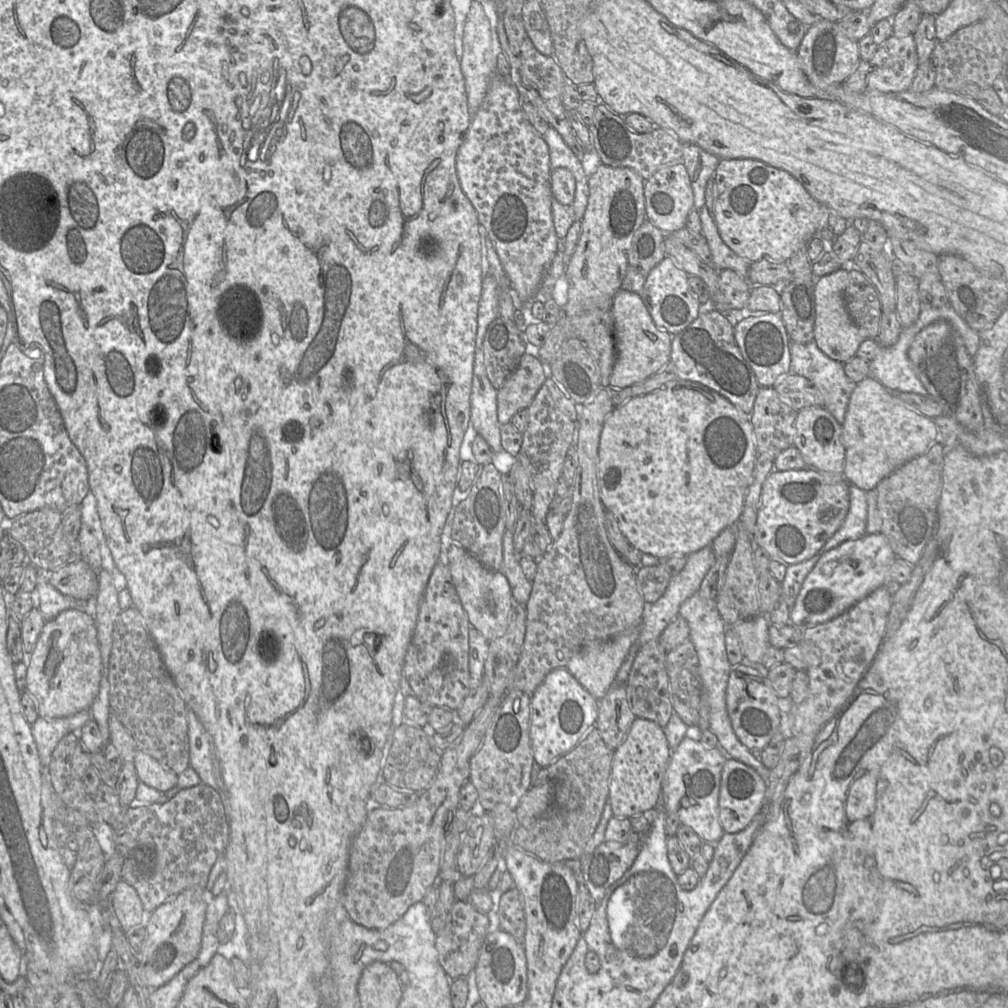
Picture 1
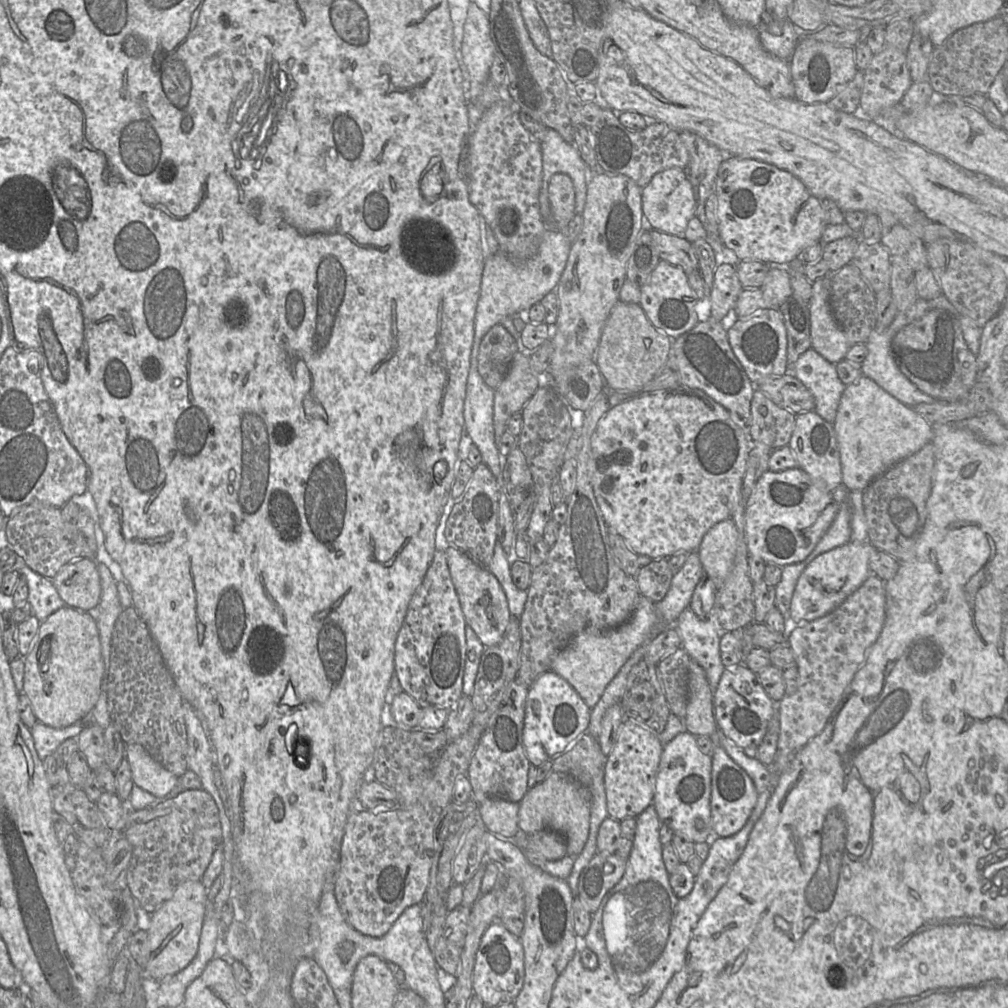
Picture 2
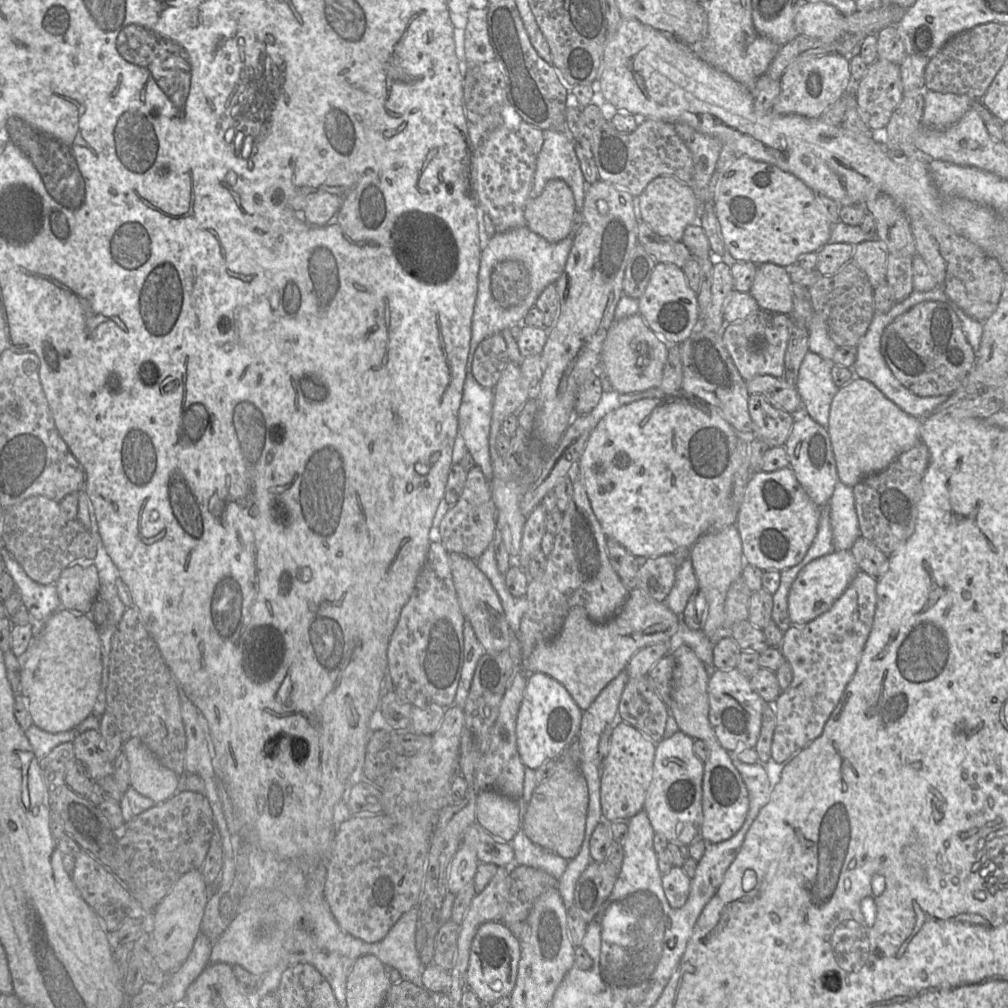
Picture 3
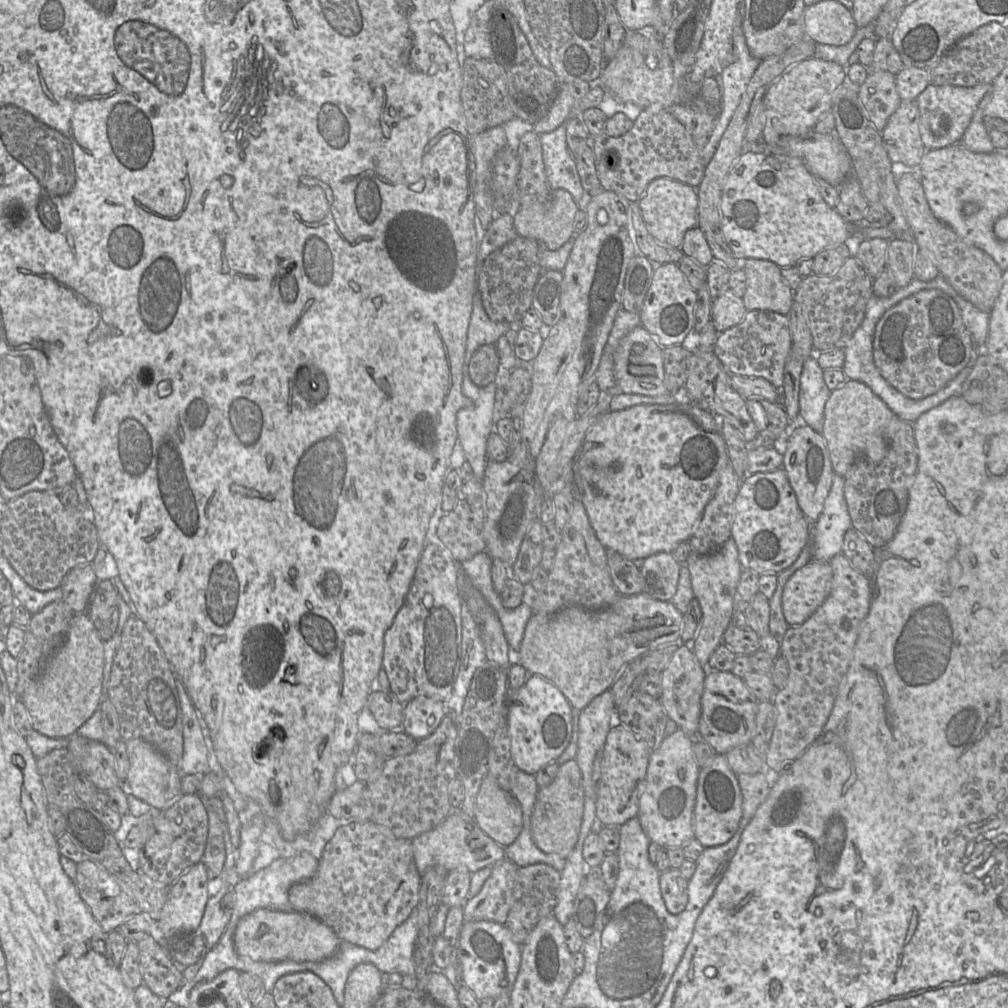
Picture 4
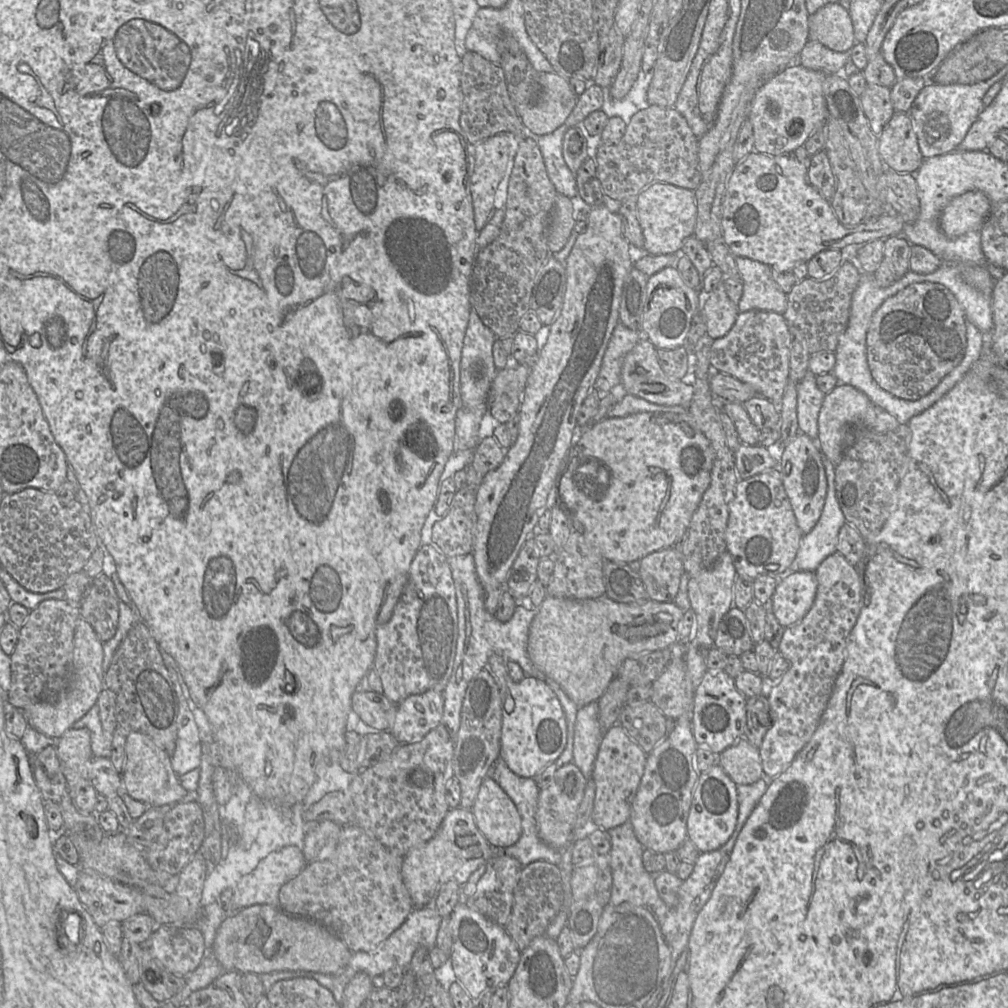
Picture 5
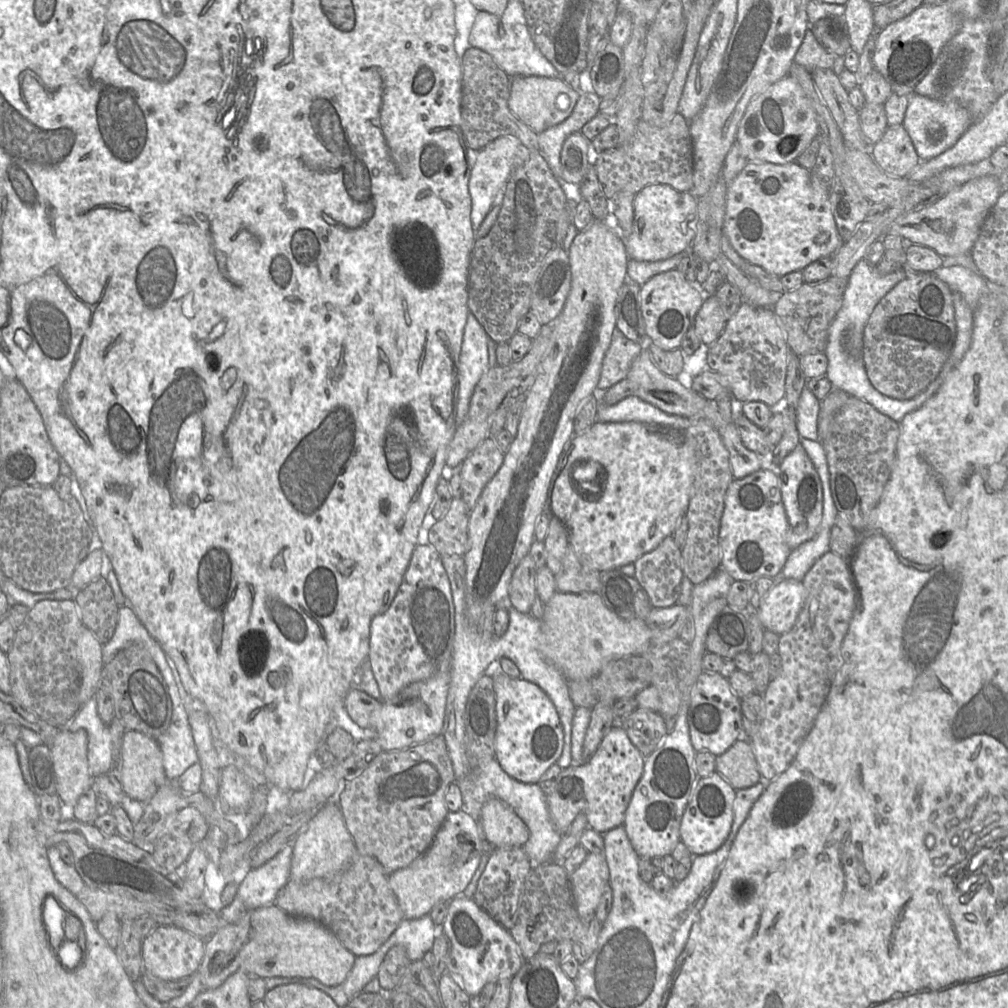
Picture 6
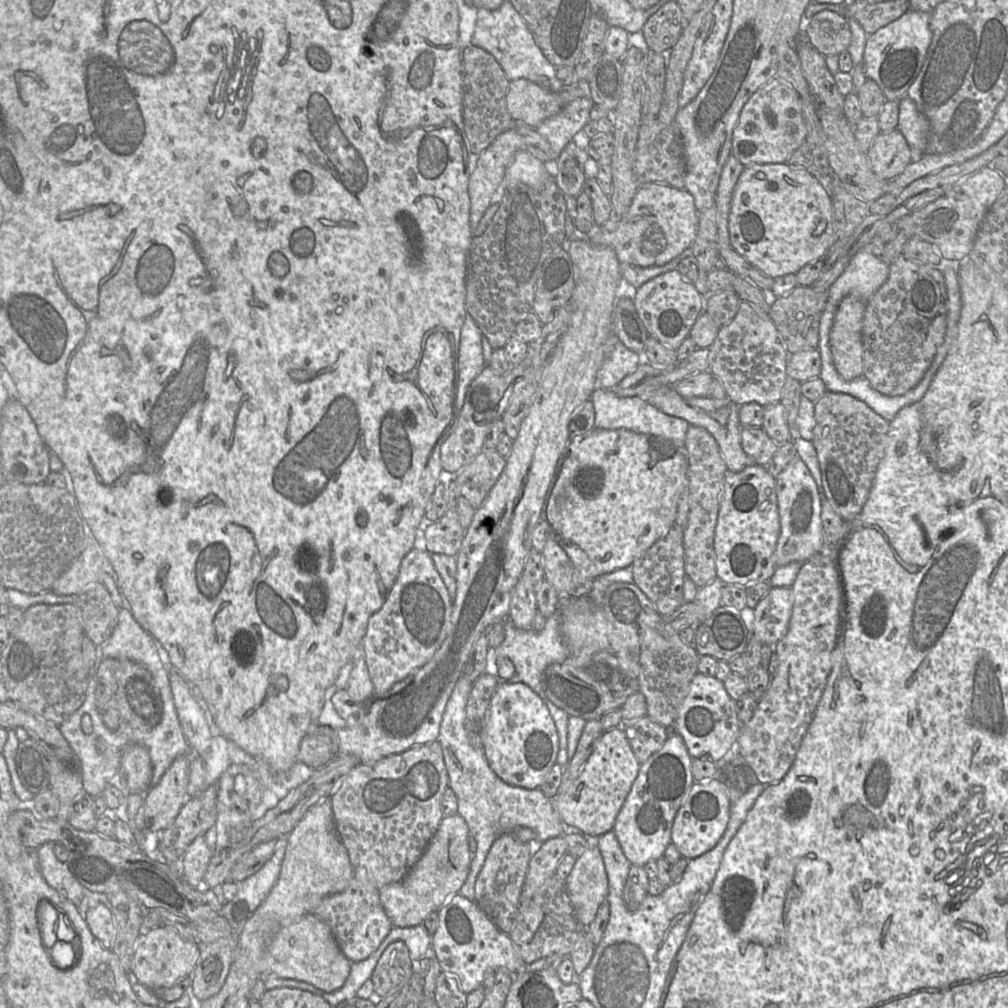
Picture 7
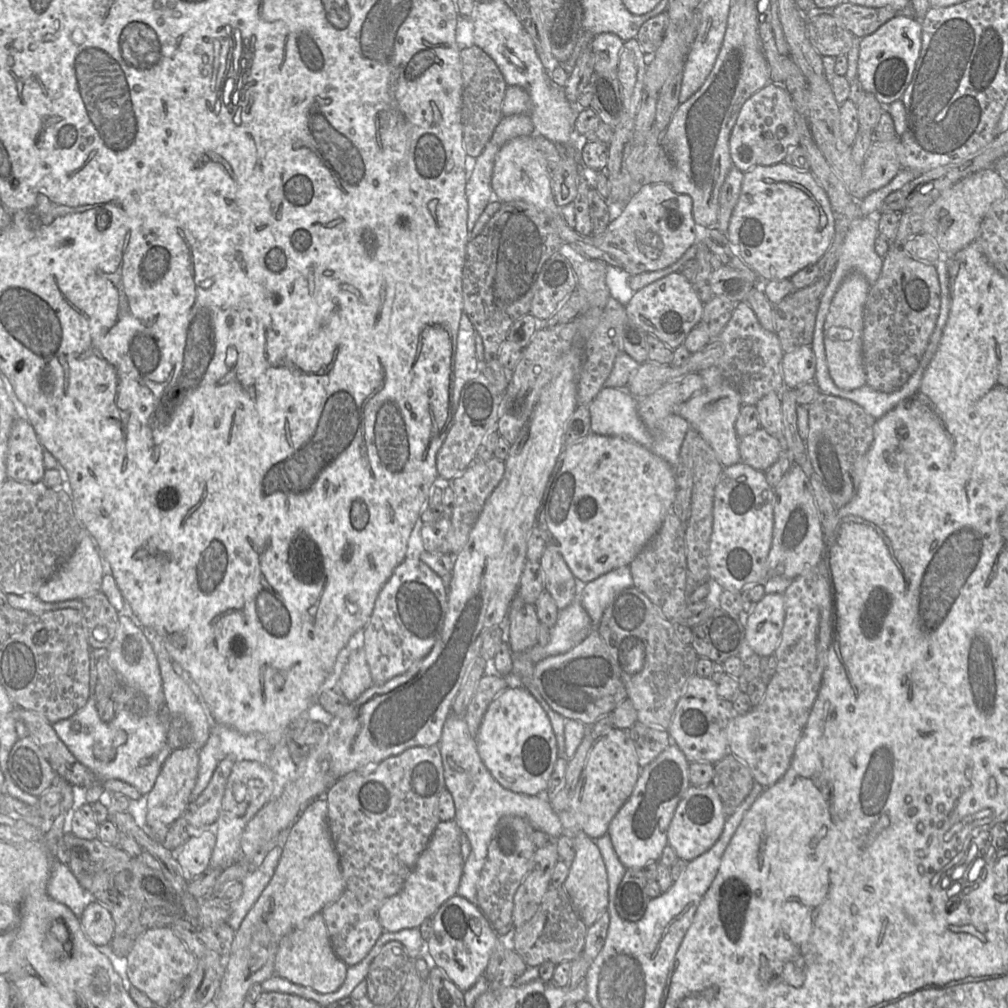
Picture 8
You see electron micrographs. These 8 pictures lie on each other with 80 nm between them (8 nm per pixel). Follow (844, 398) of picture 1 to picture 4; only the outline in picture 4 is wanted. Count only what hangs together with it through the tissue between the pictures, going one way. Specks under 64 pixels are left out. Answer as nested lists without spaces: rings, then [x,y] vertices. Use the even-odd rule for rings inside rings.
[[[816,355],[805,360],[800,376],[799,421],[818,433],[822,433],[824,425],[824,408],[831,391],[823,379],[823,369],[818,365]]]

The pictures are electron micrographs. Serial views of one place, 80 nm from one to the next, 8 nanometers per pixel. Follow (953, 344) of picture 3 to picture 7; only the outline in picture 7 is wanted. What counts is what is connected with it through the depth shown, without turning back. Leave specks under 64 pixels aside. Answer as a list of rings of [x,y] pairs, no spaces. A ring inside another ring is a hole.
[[[903,253],[889,265],[887,281],[880,287],[874,296],[867,302],[863,318],[862,341],[863,341],[863,375],[870,385],[878,392],[886,396],[900,396],[913,389],[923,379],[929,369],[938,348],[943,344],[947,329],[947,290],[942,272],[934,265],[916,263],[904,257]]]

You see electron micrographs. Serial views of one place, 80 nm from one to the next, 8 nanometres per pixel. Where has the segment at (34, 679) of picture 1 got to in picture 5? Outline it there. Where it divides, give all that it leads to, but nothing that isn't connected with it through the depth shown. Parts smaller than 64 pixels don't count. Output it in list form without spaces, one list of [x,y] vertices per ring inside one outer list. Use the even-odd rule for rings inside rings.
[[[79,617],[74,634],[73,658],[70,666],[69,684],[54,700],[38,701],[23,712],[29,725],[47,737],[59,739],[73,724],[97,703],[104,689],[103,642],[91,625]]]

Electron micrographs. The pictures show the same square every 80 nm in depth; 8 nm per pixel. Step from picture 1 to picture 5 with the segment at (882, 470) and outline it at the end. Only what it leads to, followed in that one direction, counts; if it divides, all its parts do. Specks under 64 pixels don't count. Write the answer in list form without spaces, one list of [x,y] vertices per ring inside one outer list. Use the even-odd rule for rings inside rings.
[[[838,384],[822,402],[818,417],[818,439],[822,454],[838,465],[850,444],[850,427],[874,405],[856,388]]]

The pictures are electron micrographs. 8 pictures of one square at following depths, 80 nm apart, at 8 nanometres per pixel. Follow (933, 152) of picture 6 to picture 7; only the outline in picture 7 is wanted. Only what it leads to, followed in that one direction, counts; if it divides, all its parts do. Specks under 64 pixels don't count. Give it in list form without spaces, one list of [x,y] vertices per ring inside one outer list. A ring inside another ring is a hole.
[[[907,96],[899,100],[897,129],[903,134],[910,147],[912,162],[920,160],[928,144],[930,124],[918,111],[914,101]]]

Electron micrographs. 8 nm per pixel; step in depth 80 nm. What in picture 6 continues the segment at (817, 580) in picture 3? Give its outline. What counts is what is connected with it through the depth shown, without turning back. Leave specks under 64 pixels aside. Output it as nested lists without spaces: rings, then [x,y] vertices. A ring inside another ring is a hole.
[[[784,579],[775,583],[760,602],[759,619],[765,628],[778,635],[791,630],[807,597],[802,581]]]

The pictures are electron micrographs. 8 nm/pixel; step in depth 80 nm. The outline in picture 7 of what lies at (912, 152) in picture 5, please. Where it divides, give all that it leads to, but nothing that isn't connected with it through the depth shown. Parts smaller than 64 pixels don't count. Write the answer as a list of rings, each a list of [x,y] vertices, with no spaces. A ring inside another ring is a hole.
[[[897,128],[879,133],[867,151],[867,157],[874,173],[886,181],[901,174],[912,163],[910,147]]]

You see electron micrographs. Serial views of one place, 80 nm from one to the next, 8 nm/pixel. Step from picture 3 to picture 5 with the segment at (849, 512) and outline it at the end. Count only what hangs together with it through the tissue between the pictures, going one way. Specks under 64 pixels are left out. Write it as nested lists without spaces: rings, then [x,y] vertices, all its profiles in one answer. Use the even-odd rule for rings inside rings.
[[[823,455],[827,477],[827,493],[821,516],[815,527],[801,539],[796,557],[790,566],[793,572],[815,572],[821,562],[836,552],[838,534],[846,523],[835,488],[835,465]]]

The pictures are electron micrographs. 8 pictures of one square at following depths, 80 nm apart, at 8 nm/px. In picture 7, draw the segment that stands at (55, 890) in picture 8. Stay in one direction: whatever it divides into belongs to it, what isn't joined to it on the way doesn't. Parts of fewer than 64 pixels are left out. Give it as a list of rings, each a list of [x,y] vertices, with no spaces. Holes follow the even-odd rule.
[[[45,843],[36,850],[38,866],[48,885],[78,908],[83,902],[85,888],[74,877],[68,864],[57,859],[54,844]]]

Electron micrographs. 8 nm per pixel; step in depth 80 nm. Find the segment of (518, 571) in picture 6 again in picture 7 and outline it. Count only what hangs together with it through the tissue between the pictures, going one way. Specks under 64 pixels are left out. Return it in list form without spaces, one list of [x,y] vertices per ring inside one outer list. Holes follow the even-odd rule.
[[[521,575],[511,594],[508,615],[517,629],[529,630],[536,612],[534,584]]]

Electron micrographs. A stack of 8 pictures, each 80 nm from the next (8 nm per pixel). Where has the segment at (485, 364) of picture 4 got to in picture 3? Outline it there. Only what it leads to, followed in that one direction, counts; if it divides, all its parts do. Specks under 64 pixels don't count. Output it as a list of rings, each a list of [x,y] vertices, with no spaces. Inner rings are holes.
[[[500,333],[480,342],[474,353],[472,373],[483,387],[494,388],[509,362],[507,345]]]

